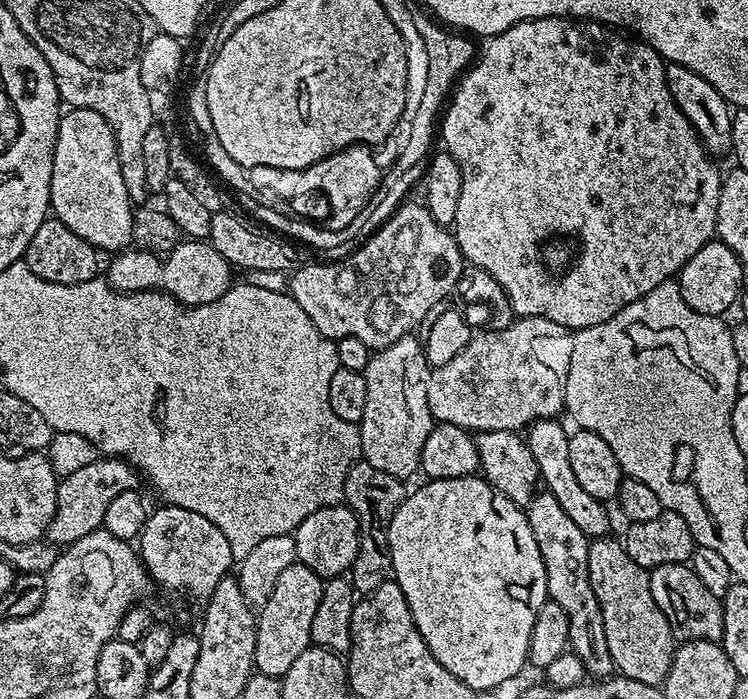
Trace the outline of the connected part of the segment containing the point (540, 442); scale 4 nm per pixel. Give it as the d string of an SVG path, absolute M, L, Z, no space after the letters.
M559 419L537 420L528 425L526 439L530 446L530 454L534 454L534 462L538 462L538 470L543 487L550 494L554 494L556 501L562 505L562 510L576 523L578 530L590 538L604 538L612 528L612 516L608 513L609 505L603 500L586 494L586 489L578 483L573 468L570 466L570 435L569 429L560 425Z

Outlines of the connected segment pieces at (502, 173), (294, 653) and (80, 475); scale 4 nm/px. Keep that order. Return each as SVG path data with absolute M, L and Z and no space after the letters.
M547 16L541 20L518 22L514 26L510 26L510 30L499 32L497 36L491 37L485 44L488 45L485 46L484 53L481 56L479 53L478 59L465 71L455 85L454 91L443 109L442 119L438 124L439 139L440 136L444 139L444 144L442 144L443 151L449 152L454 158L454 162L458 162L458 170L462 170L462 194L458 198L458 214L454 225L454 235L460 247L460 252L471 267L473 264L474 267L481 268L486 275L493 276L496 279L497 286L504 291L505 297L503 296L503 299L506 301L507 307L511 311L513 308L517 317L537 316L538 318L546 318L550 322L554 322L557 329L560 330L563 330L563 328L579 330L590 326L598 326L602 322L617 316L626 306L630 306L630 302L638 302L638 298L650 294L650 290L654 290L654 286L662 286L662 282L673 279L679 273L681 266L686 262L690 262L690 258L694 258L694 254L698 254L698 250L702 250L702 246L706 246L706 242L713 240L716 236L716 223L718 222L718 198L720 197L722 172L716 169L717 161L704 148L703 142L698 138L698 134L694 130L692 123L686 118L686 114L682 114L682 110L678 110L678 106L674 102L666 82L665 60L644 41L629 38L627 35L621 34L619 31L599 22L589 22L563 16Z
M302 563L286 566L286 570L278 577L278 582L274 586L270 598L259 609L256 621L256 645L254 646L254 668L256 672L261 672L267 676L283 678L286 670L290 670L291 664L298 659L298 654L306 650L312 644L310 634L310 622L314 622L314 613L318 610L318 602L322 602L322 590L324 580L314 570L310 570Z
M101 457L77 473L63 477L56 487L56 509L46 533L46 540L55 546L67 546L96 532L106 518L106 509L115 495L139 487L140 476L128 461L119 457Z

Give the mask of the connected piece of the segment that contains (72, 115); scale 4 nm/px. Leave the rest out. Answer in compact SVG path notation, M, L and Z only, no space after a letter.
M68 108L60 117L54 146L51 215L101 253L119 254L132 244L133 211L132 199L126 194L126 182L122 182L122 166L118 162L118 146L110 122L106 122L102 114L94 114L94 110Z

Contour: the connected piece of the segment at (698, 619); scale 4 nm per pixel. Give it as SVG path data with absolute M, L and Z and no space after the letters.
M671 564L658 566L649 571L650 594L654 594L654 602L658 602L658 610L666 614L666 622L670 622L670 630L677 641L714 640L722 638L722 614L724 606L721 597L710 594L706 585L694 574L688 564Z

